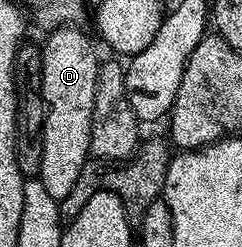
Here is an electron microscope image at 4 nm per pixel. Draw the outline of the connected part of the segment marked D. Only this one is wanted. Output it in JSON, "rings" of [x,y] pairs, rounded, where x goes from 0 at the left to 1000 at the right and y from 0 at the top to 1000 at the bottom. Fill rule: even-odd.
{"rings":[[[277,109],[219,121],[190,170],[169,170],[174,202],[174,401],[190,413],[190,486],[174,498],[165,567],[174,575],[174,656],[157,717],[198,769],[198,789],[231,818],[273,802],[281,773],[314,757],[314,725],[331,725],[339,680],[376,632],[372,534],[380,530],[380,433],[397,401],[397,320],[413,231],[388,219],[388,182],[339,138],[322,109]]]}

